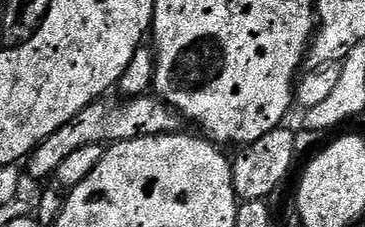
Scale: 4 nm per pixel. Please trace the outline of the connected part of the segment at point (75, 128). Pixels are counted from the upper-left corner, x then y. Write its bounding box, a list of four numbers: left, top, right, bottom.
[27,96,183,178]

